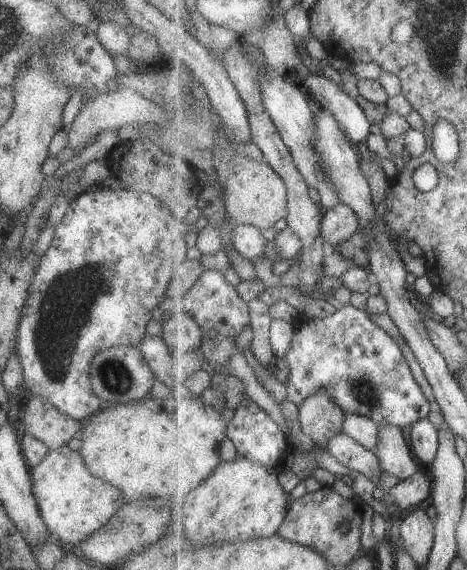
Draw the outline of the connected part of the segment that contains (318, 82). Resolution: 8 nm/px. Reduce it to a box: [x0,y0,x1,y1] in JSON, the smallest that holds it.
[300,73,371,146]

